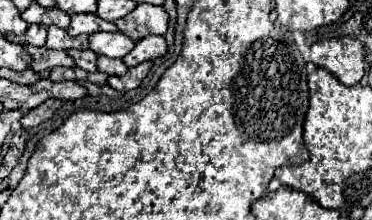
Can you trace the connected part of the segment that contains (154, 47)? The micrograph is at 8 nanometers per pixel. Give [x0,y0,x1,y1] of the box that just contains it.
[122,35,168,67]

